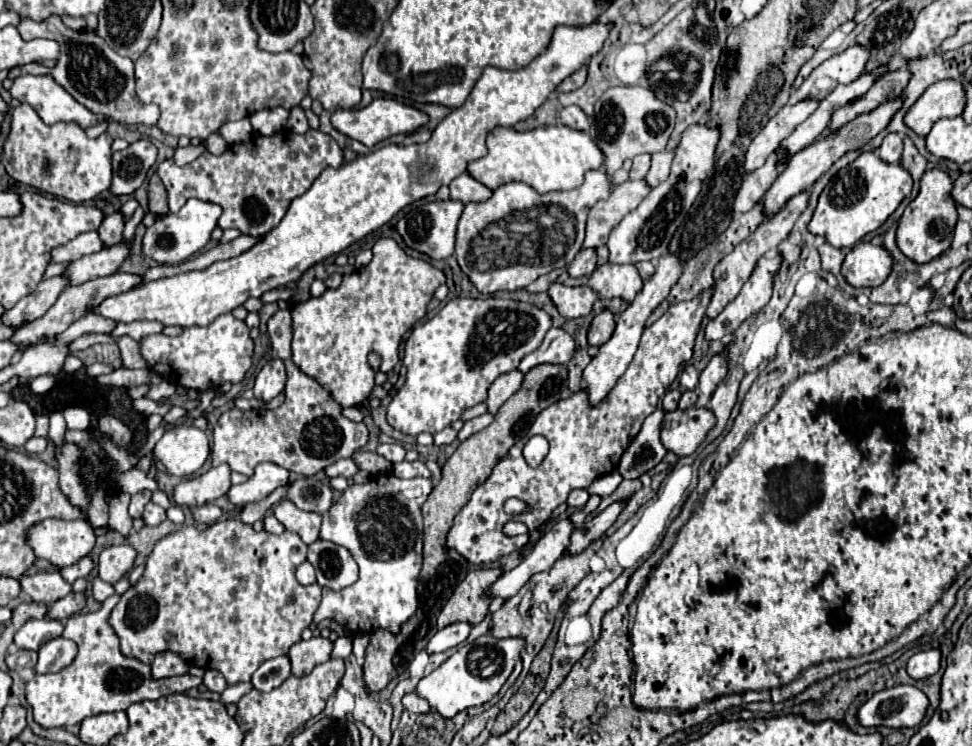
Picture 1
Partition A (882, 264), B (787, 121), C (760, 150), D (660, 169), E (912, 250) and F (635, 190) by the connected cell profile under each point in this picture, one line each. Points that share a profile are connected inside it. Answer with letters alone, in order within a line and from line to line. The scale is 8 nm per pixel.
A
B C
D
E
F

